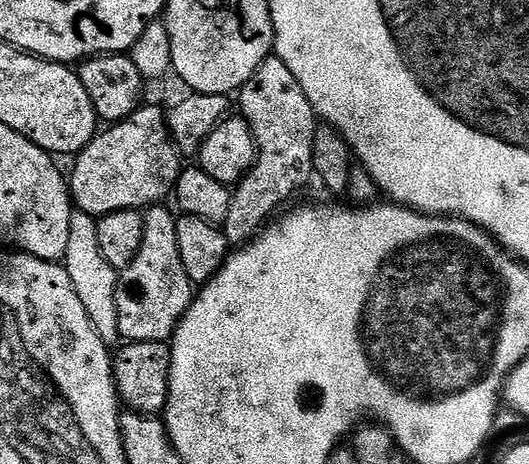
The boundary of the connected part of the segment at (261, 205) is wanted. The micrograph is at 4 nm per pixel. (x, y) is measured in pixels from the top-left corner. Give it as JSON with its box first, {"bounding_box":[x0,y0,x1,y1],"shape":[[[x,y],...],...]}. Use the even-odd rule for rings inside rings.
{"bounding_box":[222,55,318,247],"shape":[[[269,55],[246,84],[239,86],[238,93],[239,112],[256,140],[256,161],[232,189],[230,211],[222,226],[229,242],[236,247],[251,241],[285,208],[283,205],[307,183],[308,177],[310,181],[312,147],[318,128],[318,118],[306,99],[306,91],[298,87],[298,79],[294,79],[290,67],[280,57]]]}

